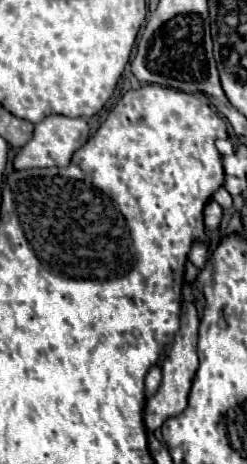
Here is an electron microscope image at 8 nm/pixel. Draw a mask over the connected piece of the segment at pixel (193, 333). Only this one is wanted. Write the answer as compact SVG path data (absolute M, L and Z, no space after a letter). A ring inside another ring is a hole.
M183 302L183 306L181 306L181 328L175 334L173 348L169 350L169 354L163 362L161 386L145 404L143 420L145 420L145 426L149 432L155 432L157 428L161 428L161 424L167 418L179 416L187 406L187 394L191 388L191 380L193 380L197 366L199 366L199 362L197 362L197 328L199 328L199 314L197 314L195 306L191 302Z

